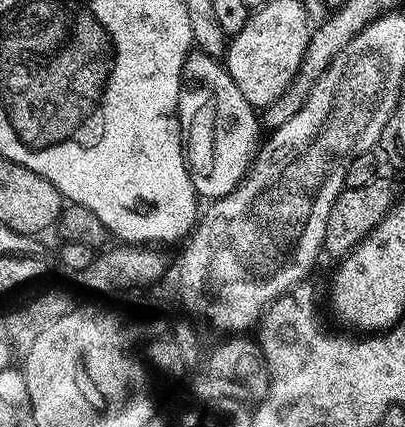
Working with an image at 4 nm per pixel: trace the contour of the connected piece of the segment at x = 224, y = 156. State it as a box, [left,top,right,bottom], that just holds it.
[179,51,259,199]

